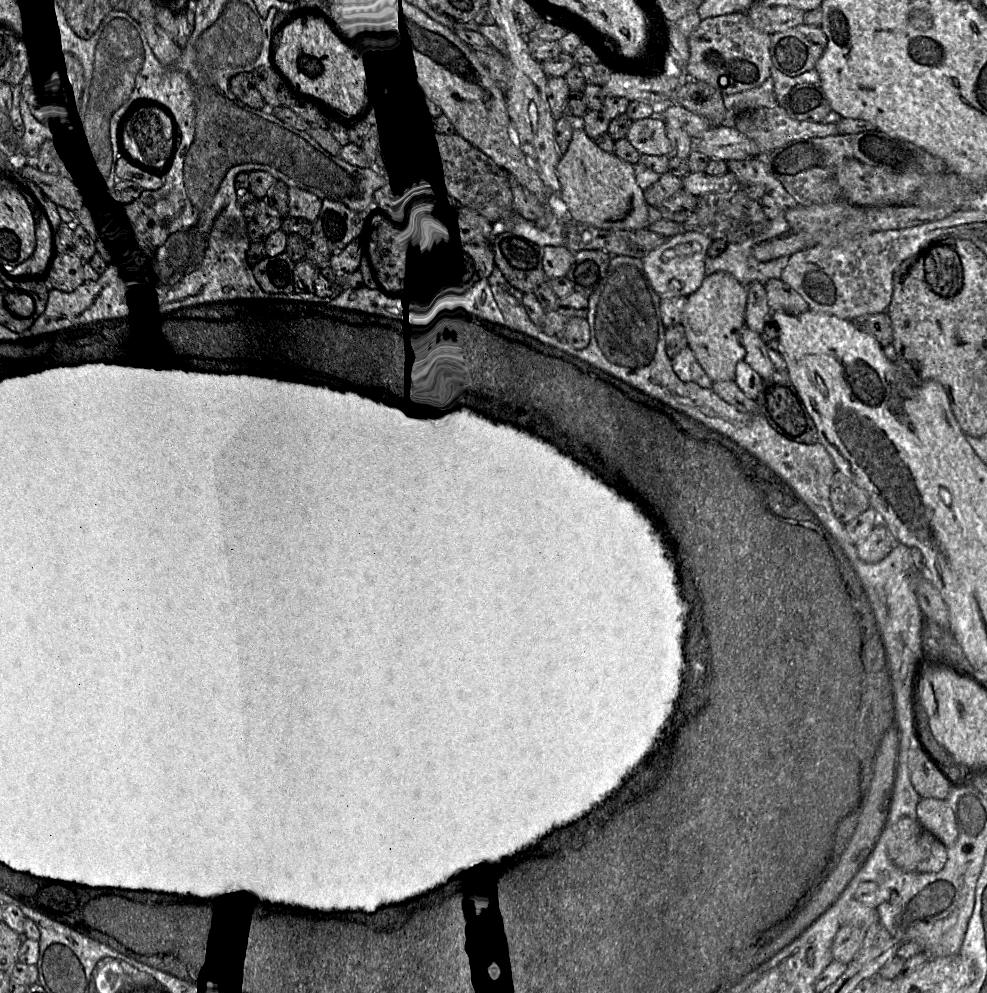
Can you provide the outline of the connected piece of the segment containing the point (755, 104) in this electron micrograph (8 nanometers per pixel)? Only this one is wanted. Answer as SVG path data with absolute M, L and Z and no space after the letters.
M768 78L757 88L723 95L723 103L729 112L741 112L757 108L773 108L779 106L774 94L774 83Z

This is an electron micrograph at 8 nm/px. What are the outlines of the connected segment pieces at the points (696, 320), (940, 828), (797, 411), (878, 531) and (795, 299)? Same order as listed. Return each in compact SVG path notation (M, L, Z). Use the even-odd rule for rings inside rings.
M718 271L705 276L701 286L686 298L681 315L688 347L714 381L735 381L736 365L746 355L741 331L746 325L747 287L730 273Z
M921 797L916 812L920 824L946 848L954 845L958 837L958 827L954 813L945 799Z
M776 370L771 377L763 379L762 388L756 402L758 412L763 414L768 423L783 436L804 444L819 442L817 427L791 382L787 371Z
M879 522L862 542L856 545L858 557L867 563L885 558L899 542L888 527Z
M770 279L764 284L764 287L772 311L784 310L788 314L798 315L810 309L804 298L780 279Z

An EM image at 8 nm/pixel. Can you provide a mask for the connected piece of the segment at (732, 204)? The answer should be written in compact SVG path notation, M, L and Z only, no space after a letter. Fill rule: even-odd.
M741 188L728 192L708 193L698 197L693 214L682 225L685 232L698 232L714 240L740 243L762 233L769 223L761 204L750 199Z

